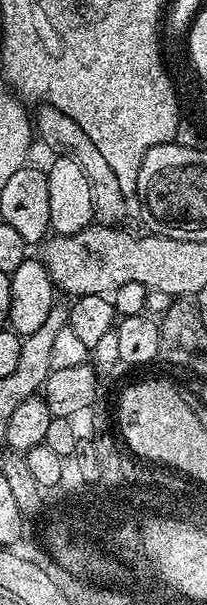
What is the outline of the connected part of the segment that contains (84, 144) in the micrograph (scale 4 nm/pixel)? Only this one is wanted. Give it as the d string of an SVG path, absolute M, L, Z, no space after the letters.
M45 104L39 105L37 110L37 137L39 134L43 144L48 149L55 150L53 152L55 155L76 160L76 164L80 164L80 168L84 168L84 176L88 176L88 184L92 188L94 222L100 226L121 227L125 223L122 221L125 220L131 203L124 196L124 192L120 192L120 184L116 180L116 175L112 172L109 164L105 162L100 148L96 148L96 144L92 144L92 140L88 140L88 132L84 132L84 128L80 128L80 124L76 124L71 118L64 116L64 112Z

